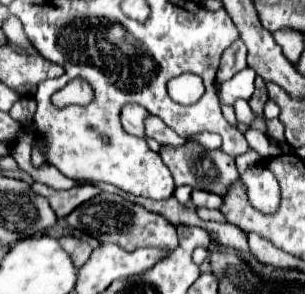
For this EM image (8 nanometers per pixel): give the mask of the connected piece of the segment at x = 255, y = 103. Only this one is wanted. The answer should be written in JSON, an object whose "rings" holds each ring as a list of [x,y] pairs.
{"rings":[[[256,76],[256,92],[254,92],[254,94],[252,94],[252,98],[248,100],[248,104],[250,104],[252,112],[254,112],[258,118],[264,118],[262,108],[264,108],[264,102],[266,102],[266,100],[268,100],[266,84],[264,84],[264,80],[262,80],[260,76]]]}

